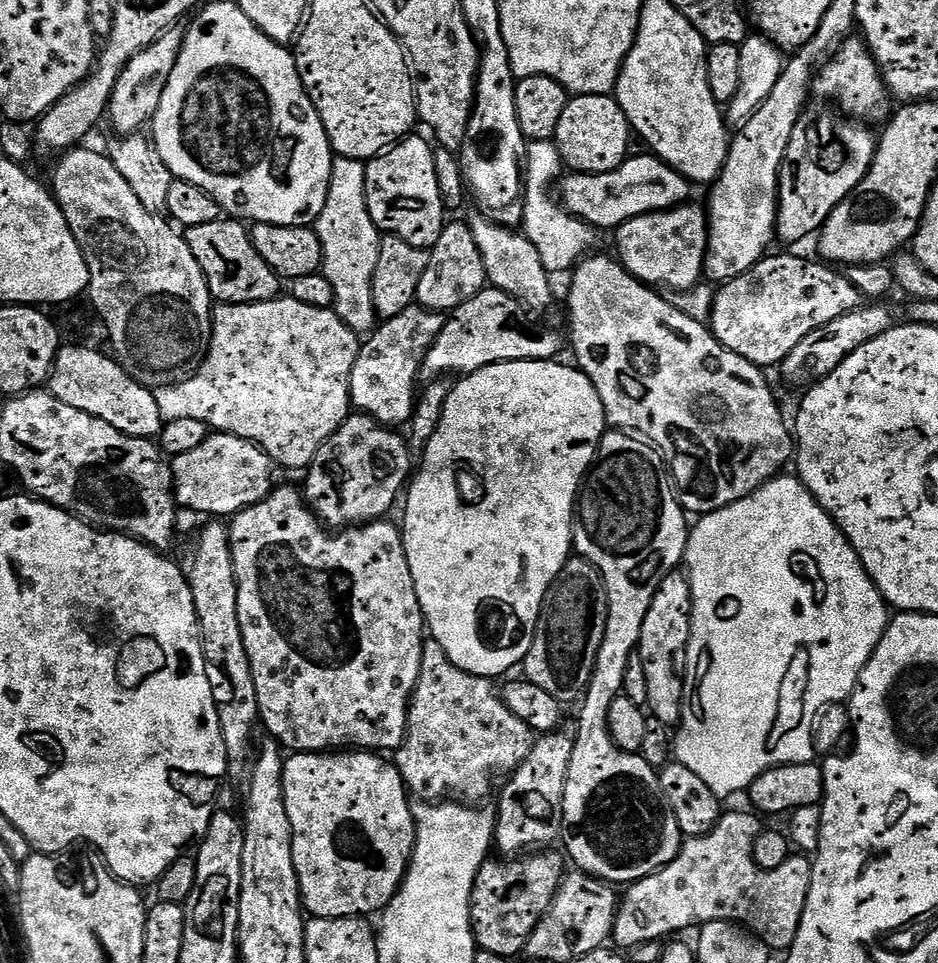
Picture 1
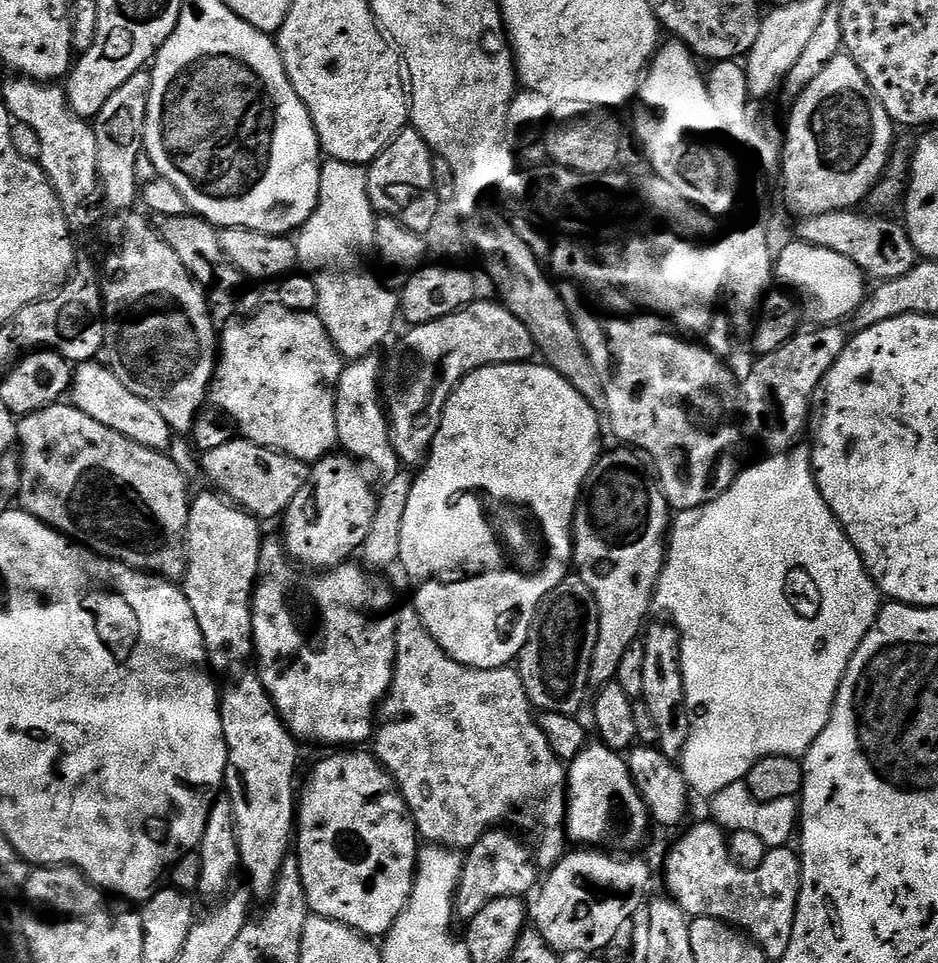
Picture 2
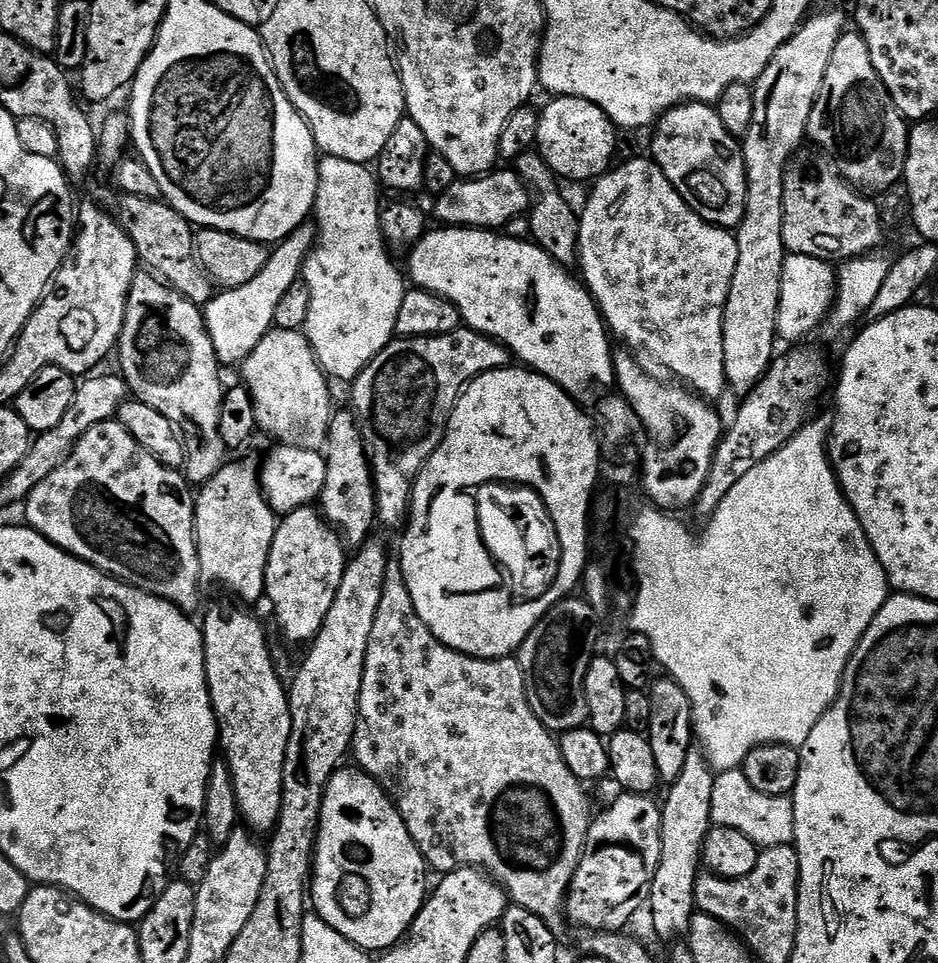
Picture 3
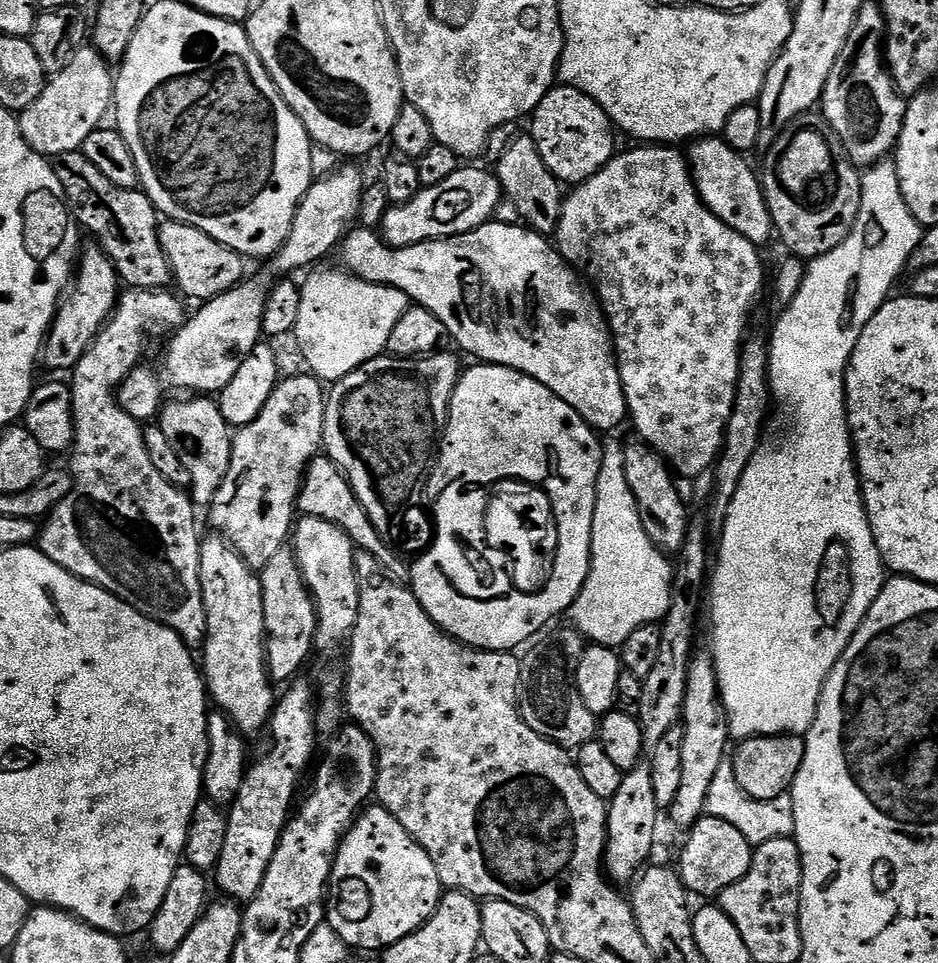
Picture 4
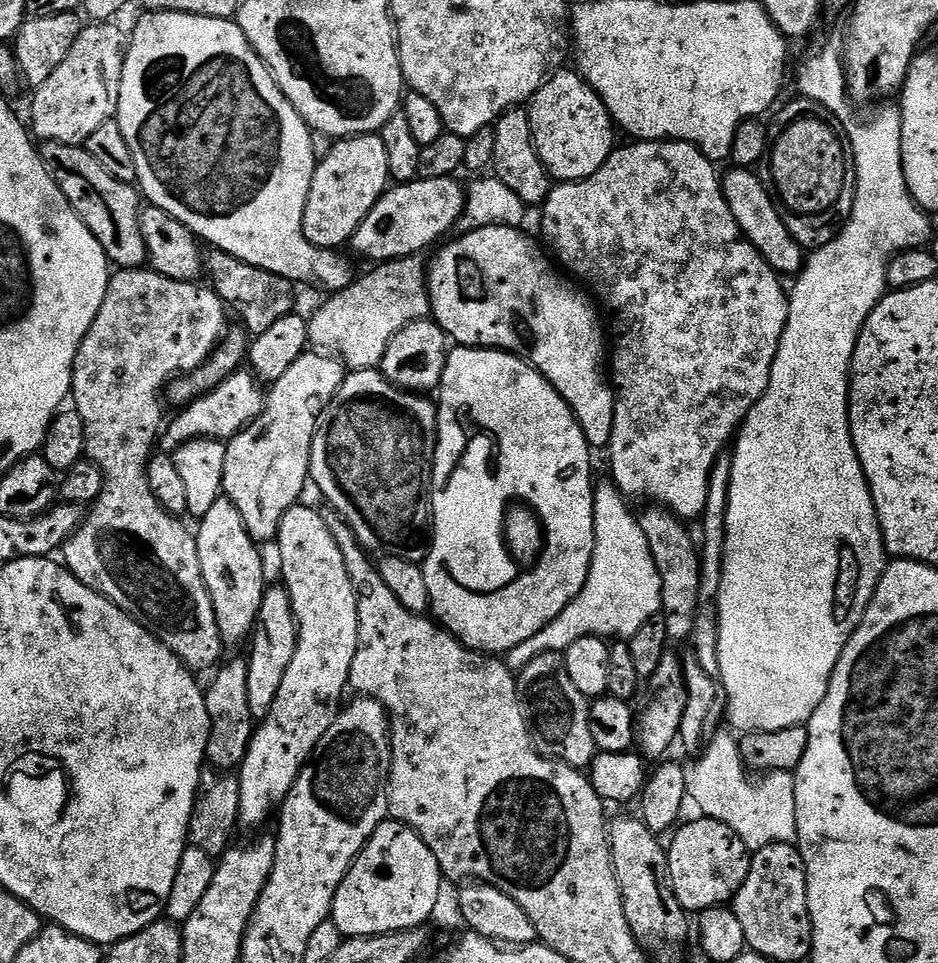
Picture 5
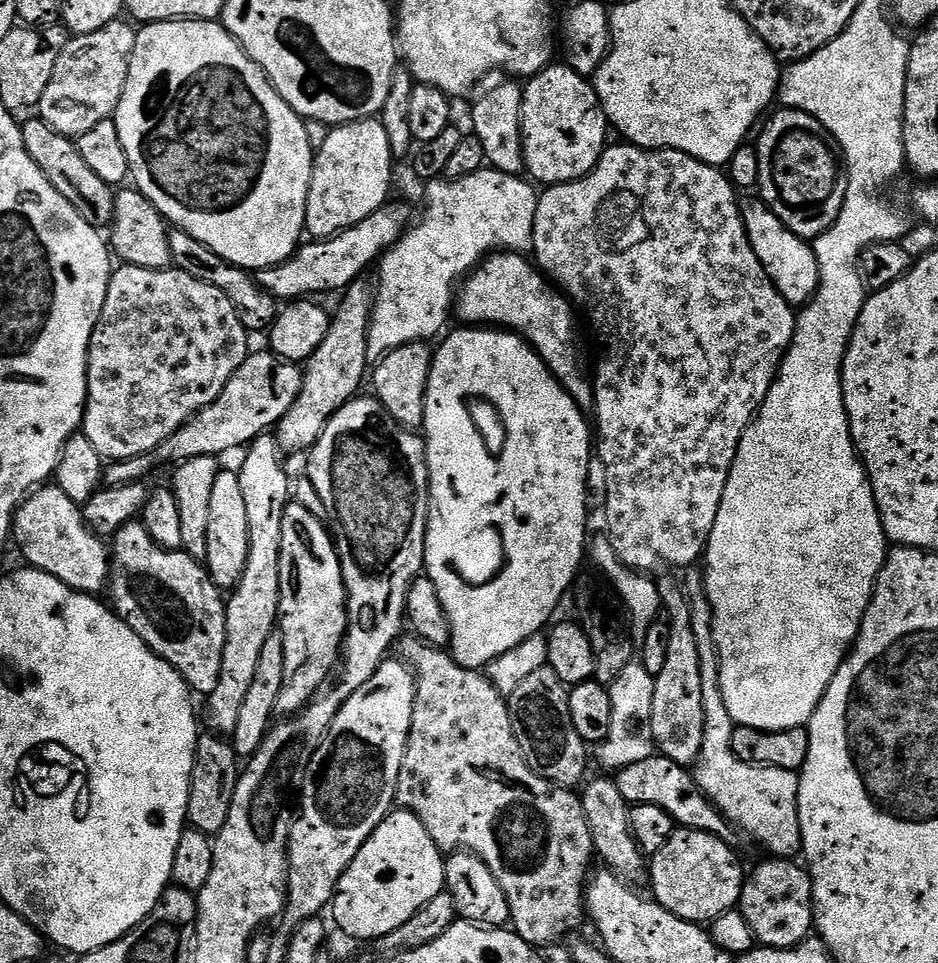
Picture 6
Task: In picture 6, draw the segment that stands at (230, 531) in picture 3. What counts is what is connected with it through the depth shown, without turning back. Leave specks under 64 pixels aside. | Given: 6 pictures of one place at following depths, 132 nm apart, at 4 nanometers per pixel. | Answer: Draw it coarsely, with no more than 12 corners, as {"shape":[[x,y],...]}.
{"shape":[[355,280],[306,361],[278,425],[307,453],[361,391],[370,368],[374,284]]}

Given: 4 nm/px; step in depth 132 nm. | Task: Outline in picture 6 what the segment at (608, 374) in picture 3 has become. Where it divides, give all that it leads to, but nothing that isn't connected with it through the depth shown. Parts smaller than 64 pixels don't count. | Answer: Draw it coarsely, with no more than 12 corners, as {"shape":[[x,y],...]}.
{"shape":[[497,250],[459,289],[465,325],[523,336],[579,408],[595,405],[574,305]]}

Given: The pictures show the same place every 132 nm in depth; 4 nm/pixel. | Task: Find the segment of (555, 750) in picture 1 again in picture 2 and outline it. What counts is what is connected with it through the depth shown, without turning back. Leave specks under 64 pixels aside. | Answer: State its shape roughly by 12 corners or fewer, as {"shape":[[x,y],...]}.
{"shape":[[488,830],[464,863],[456,916],[537,887],[534,852]]}

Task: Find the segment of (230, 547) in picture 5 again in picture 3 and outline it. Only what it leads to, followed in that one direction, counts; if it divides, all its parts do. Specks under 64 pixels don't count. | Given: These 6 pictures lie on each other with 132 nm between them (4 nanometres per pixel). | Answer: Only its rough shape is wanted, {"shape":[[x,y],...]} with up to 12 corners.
{"shape":[[202,619],[208,693],[239,815],[282,810],[288,693],[263,626]]}

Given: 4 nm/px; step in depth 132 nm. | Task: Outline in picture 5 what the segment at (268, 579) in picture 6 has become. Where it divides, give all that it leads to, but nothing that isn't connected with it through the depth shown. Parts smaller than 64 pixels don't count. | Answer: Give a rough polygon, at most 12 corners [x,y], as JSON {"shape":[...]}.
{"shape":[[225,659],[204,694],[206,760],[239,769],[254,731],[247,659]]}

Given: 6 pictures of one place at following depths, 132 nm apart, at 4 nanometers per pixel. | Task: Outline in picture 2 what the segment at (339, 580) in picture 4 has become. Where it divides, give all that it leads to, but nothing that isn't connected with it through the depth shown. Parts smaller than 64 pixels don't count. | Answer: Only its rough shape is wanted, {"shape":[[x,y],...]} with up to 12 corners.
{"shape":[[373,354],[349,363],[336,387],[336,438],[373,464],[401,472]]}

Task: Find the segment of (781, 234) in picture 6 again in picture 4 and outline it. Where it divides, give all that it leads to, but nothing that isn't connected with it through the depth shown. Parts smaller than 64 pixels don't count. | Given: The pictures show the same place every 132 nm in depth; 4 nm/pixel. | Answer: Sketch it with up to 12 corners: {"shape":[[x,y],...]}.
{"shape":[[722,138],[686,159],[696,193],[757,246],[773,239],[762,180]]}

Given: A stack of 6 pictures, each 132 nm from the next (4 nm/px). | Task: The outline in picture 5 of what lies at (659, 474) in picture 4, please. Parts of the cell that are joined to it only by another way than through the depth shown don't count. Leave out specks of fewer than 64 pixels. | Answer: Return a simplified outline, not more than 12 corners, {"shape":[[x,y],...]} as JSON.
{"shape":[[648,506],[638,519],[661,578],[669,641],[694,633],[700,553],[685,521]]}

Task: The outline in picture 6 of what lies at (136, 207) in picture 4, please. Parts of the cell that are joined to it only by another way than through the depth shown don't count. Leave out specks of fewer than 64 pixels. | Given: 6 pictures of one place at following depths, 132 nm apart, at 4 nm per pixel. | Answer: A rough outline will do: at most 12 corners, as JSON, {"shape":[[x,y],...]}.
{"shape":[[23,121],[26,154],[98,230],[116,192],[46,121]]}

